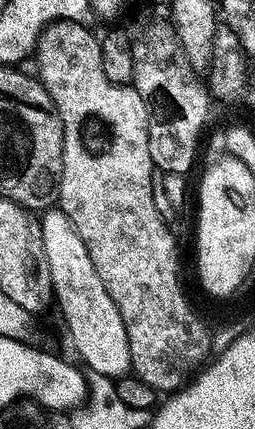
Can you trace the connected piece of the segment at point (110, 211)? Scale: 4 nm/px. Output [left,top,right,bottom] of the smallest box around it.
[37,20,212,394]

